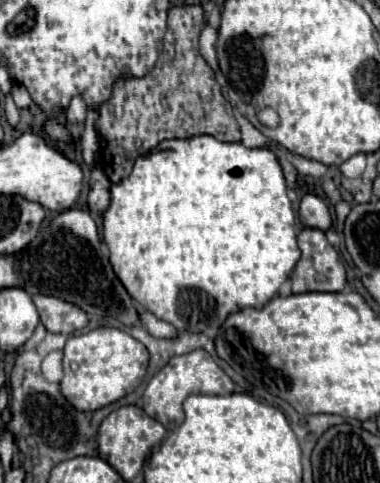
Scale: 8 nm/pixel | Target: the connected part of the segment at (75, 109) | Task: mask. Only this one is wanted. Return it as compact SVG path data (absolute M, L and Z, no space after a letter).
M75 96L75 98L71 100L65 116L67 116L67 124L79 124L79 126L81 126L81 124L85 122L87 106L85 106L85 102L81 100L81 96Z

